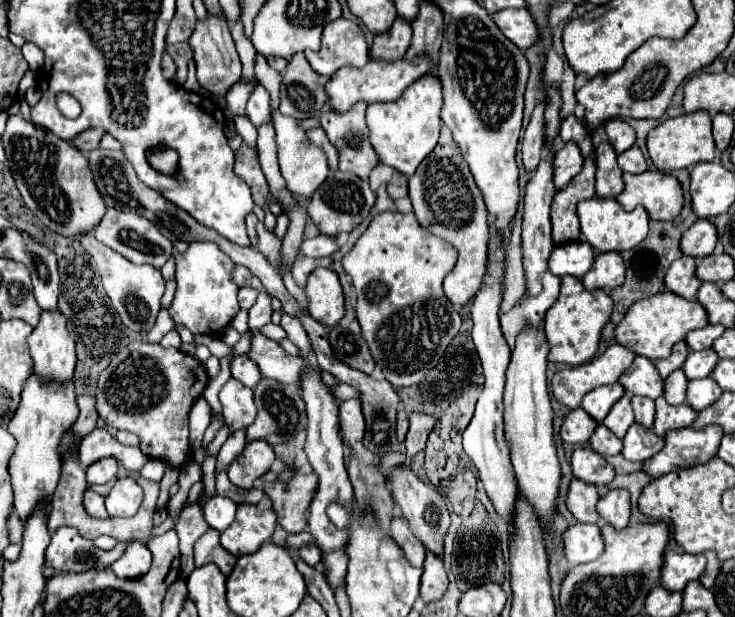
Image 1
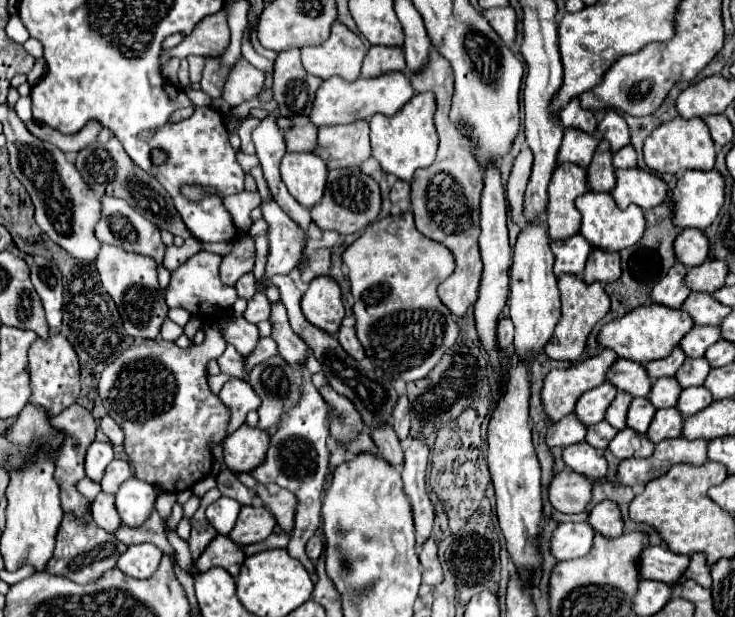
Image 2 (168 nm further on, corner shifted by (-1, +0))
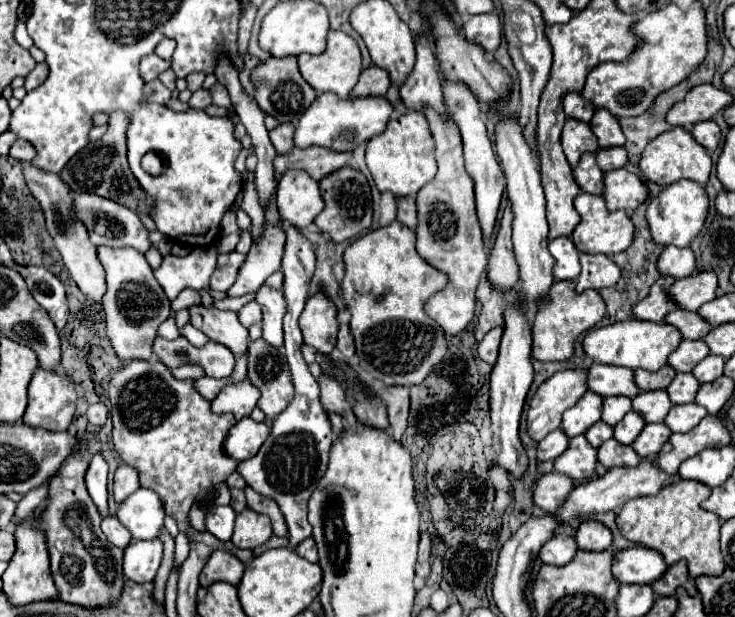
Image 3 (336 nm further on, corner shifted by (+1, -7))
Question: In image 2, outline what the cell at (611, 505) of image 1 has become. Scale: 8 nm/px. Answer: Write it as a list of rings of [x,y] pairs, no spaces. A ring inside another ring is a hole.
[[[602,501],[590,511],[590,525],[594,531],[606,535],[606,537],[618,537],[624,533],[624,521],[618,503],[614,501]]]

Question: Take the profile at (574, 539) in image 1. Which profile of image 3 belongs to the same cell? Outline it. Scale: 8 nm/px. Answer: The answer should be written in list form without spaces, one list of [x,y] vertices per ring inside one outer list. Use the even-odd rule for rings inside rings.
[[[556,534],[552,540],[548,540],[548,542],[540,548],[538,558],[540,558],[544,564],[564,566],[564,564],[568,564],[568,562],[574,558],[576,550],[578,550],[578,548],[576,548],[574,536]]]

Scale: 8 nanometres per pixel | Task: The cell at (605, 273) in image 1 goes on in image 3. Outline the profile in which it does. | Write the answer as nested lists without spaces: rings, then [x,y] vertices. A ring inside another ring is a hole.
[[[580,254],[582,272],[576,280],[576,292],[584,292],[588,288],[600,290],[606,286],[614,286],[620,278],[620,268],[608,256],[590,256]]]

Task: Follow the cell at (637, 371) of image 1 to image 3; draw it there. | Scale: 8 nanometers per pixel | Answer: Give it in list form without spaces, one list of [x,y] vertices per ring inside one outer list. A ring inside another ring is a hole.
[[[592,364],[588,368],[588,390],[600,390],[600,396],[628,396],[634,398],[640,390],[634,384],[634,372],[622,366]]]

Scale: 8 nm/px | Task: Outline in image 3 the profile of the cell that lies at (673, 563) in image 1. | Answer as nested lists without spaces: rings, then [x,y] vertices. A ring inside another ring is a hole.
[[[644,546],[618,550],[612,562],[612,574],[618,582],[624,584],[650,584],[658,580],[666,572],[666,568],[668,566],[660,558],[660,554]]]

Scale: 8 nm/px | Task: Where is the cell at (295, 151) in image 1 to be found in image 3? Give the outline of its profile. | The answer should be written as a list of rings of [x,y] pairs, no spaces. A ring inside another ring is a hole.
[[[286,172],[278,184],[278,214],[286,224],[302,230],[324,208],[318,182],[306,172]]]

